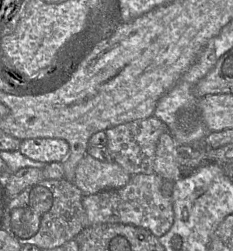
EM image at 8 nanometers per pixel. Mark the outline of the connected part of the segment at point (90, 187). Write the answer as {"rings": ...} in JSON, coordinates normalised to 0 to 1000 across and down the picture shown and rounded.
{"rings":[[[369,614],[326,665],[318,733],[356,777],[391,777],[532,745],[558,709],[502,649],[438,645]]]}

